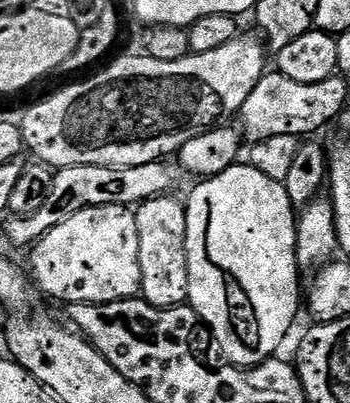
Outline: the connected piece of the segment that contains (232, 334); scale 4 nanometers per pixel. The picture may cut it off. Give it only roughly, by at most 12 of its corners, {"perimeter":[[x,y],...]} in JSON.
{"perimeter":[[250,163],[196,182],[188,304],[230,365],[303,309],[297,217]]}

